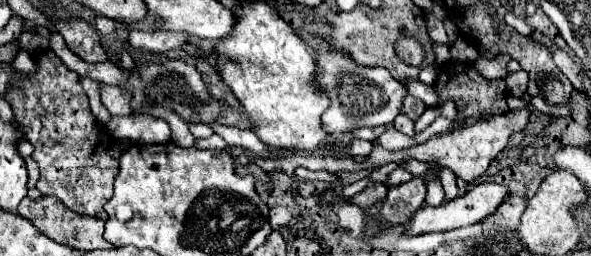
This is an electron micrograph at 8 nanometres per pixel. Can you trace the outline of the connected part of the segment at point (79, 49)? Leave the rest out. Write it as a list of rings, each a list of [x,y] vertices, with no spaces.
[[[61,20],[55,22],[53,26],[65,38],[69,50],[77,54],[81,60],[107,60],[95,26],[83,20]]]

